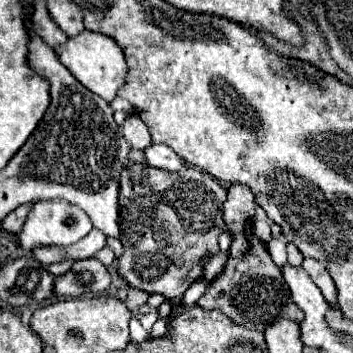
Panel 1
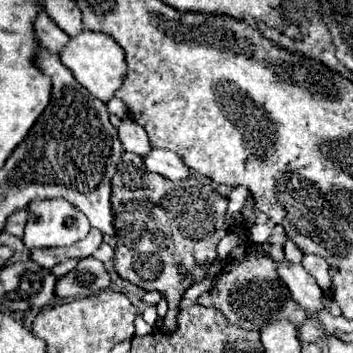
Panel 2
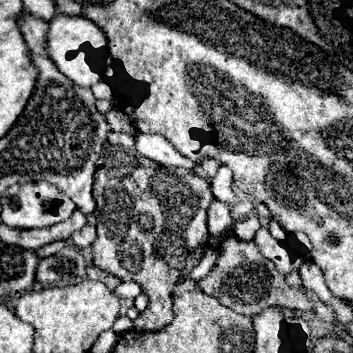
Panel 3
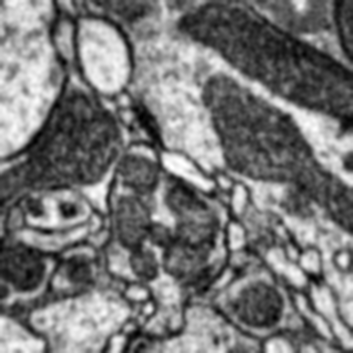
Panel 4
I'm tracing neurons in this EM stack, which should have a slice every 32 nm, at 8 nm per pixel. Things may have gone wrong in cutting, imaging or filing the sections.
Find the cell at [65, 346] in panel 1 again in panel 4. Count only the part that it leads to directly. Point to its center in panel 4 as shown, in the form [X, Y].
[80, 326]

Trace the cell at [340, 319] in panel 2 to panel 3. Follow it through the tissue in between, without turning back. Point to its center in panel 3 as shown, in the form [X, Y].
[243, 281]

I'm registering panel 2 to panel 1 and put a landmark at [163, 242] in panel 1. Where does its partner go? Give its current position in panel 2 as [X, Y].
[160, 244]

